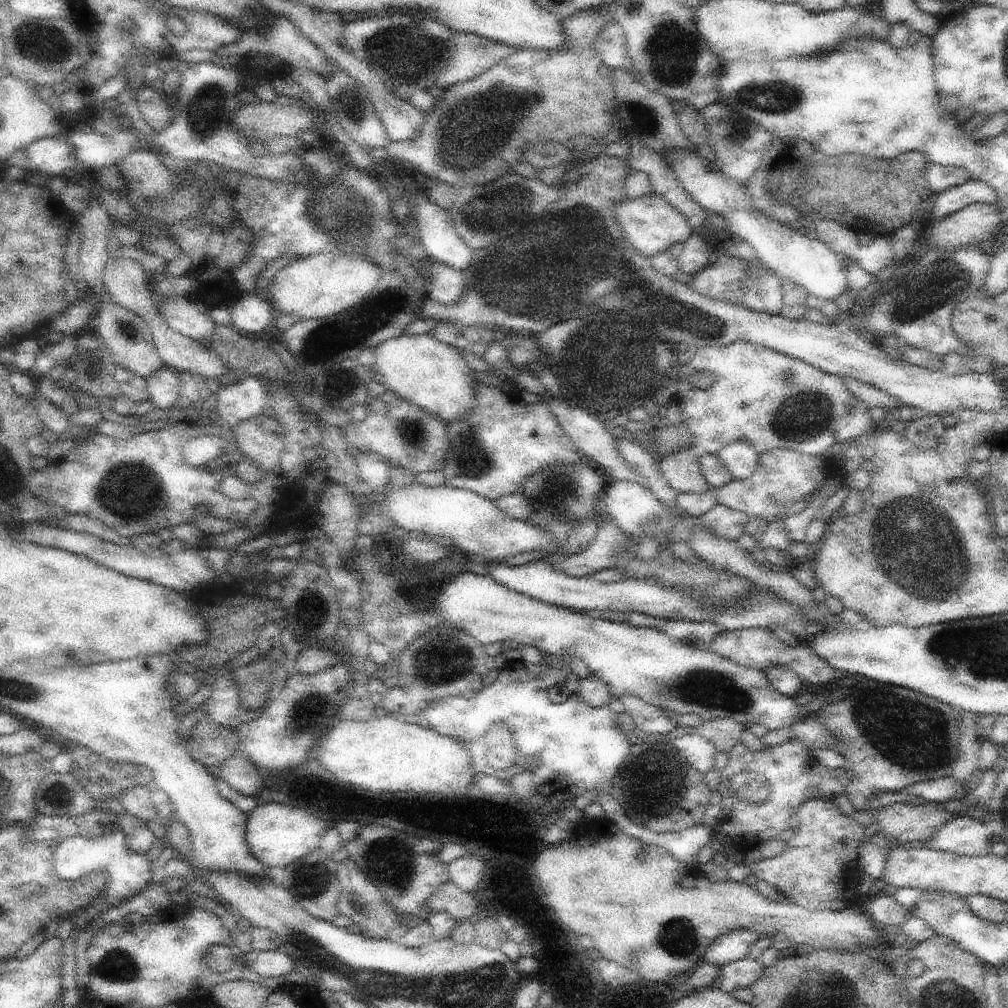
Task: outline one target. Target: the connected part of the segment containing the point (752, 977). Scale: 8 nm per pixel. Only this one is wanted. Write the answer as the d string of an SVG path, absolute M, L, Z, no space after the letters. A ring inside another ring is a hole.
M750 957L725 964L721 966L717 985L727 993L733 993L740 988L751 988L759 978L762 978L764 969L760 961Z

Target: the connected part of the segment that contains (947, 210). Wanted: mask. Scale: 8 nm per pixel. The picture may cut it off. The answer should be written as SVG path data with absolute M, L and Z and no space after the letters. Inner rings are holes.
M970 178L938 195L932 204L933 216L939 222L974 203L998 205L998 198L996 191L989 184Z

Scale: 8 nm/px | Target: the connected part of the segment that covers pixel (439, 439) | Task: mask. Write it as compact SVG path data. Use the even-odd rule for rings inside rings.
M388 389L382 396L371 399L370 413L363 421L351 421L341 429L345 432L346 440L350 448L357 449L358 452L378 453L384 457L392 467L404 467L411 470L415 475L422 471L443 470L448 454L448 430L446 423L436 418L433 414L426 412L417 404L408 399L399 397L395 392Z

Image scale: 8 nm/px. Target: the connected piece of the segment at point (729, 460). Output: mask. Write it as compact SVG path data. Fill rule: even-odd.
M746 441L729 444L720 450L717 455L730 471L733 479L748 478L758 466L759 454Z

